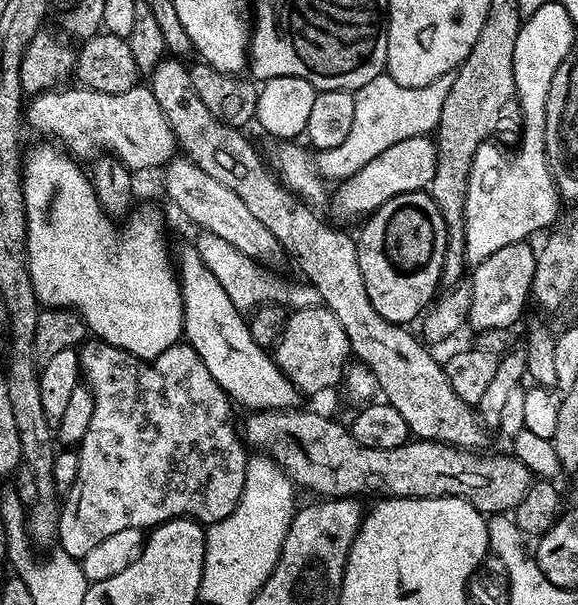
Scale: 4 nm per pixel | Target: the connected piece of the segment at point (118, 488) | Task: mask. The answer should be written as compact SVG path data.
M88 341L83 344L79 352L80 366L86 386L92 390L94 399L94 421L90 421L90 429L86 433L83 443L79 444L78 454L80 457L80 468L77 473L76 486L63 500L61 506L60 535L58 547L61 552L69 554L70 557L83 561L88 553L93 552L102 541L125 532L126 529L147 532L149 529L161 527L163 523L173 523L176 519L190 519L201 525L211 525L226 521L234 509L242 501L242 493L246 489L246 477L248 476L248 460L250 458L249 448L242 438L241 432L236 432L236 419L232 416L234 403L227 392L220 388L218 381L210 377L210 369L198 357L193 347L177 345L171 347L162 357L147 363L143 359L134 357L128 351L119 351L117 347L111 347L108 343L99 341Z

